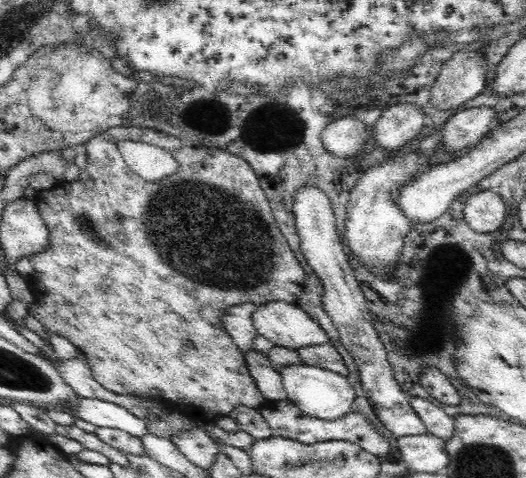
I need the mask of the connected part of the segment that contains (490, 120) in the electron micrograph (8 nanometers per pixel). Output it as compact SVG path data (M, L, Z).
M486 106L458 109L446 120L440 131L439 148L451 153L470 149L482 135L498 124L494 117L494 108Z

